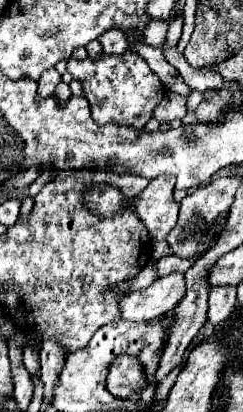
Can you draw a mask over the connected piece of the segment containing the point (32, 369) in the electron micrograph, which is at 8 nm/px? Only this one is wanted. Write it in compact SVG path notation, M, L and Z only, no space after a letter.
M23 347L23 365L31 375L35 375L39 371L39 353L31 347Z

